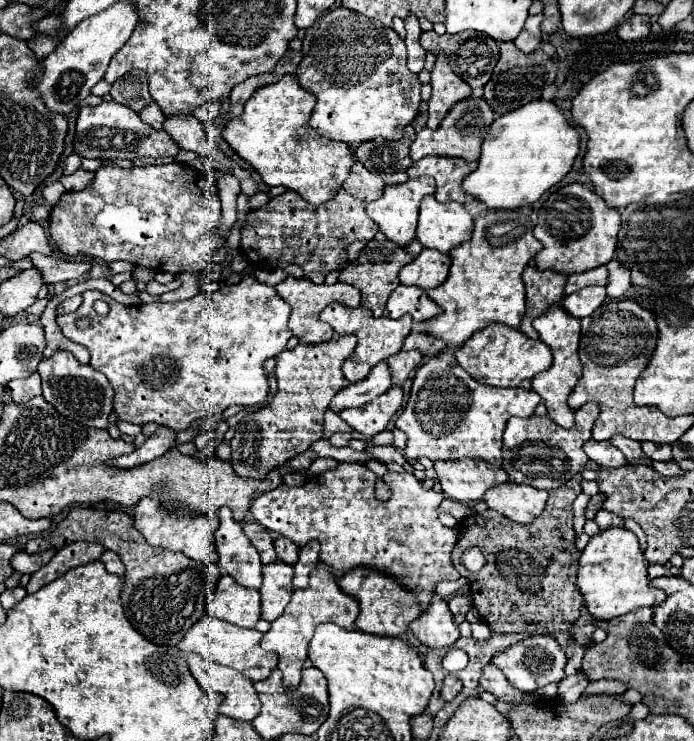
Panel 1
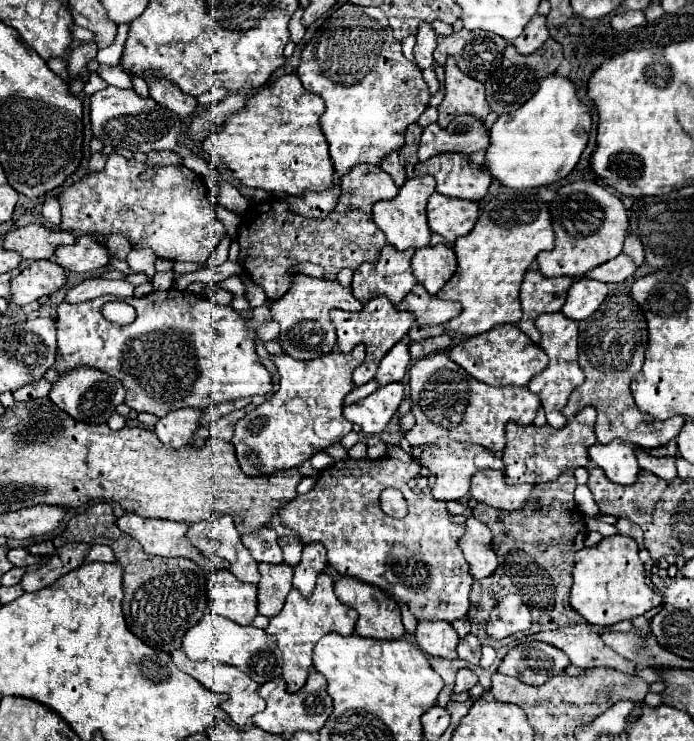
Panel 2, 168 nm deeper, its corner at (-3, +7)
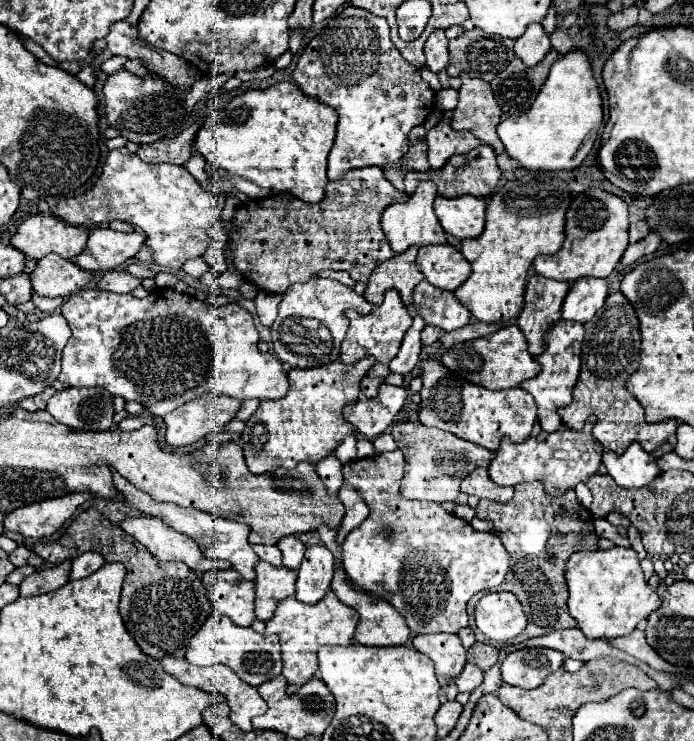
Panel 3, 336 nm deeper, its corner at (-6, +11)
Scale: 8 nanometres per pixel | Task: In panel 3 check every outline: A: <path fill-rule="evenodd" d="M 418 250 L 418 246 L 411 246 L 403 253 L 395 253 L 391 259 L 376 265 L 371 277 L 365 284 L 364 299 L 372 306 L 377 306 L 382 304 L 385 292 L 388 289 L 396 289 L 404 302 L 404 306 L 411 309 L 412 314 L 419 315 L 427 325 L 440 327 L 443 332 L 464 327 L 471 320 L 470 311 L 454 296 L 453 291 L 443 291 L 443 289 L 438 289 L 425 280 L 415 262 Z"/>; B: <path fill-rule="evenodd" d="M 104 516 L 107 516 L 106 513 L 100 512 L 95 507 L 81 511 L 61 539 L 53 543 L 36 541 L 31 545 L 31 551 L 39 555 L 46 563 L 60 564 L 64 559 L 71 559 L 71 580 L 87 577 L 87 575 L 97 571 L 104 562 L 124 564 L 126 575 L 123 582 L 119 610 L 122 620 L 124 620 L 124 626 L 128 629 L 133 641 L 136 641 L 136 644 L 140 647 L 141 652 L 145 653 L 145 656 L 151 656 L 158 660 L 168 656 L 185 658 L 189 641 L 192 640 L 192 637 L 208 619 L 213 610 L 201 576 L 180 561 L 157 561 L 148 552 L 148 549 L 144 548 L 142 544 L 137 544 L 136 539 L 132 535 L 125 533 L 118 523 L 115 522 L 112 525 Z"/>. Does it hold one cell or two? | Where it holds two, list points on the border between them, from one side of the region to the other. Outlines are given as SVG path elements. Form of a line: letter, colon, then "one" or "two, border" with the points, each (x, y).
A: two, border (424, 280), (412, 290), (410, 308)
B: two, border (72, 560), (86, 550), (97, 550), (105, 561)

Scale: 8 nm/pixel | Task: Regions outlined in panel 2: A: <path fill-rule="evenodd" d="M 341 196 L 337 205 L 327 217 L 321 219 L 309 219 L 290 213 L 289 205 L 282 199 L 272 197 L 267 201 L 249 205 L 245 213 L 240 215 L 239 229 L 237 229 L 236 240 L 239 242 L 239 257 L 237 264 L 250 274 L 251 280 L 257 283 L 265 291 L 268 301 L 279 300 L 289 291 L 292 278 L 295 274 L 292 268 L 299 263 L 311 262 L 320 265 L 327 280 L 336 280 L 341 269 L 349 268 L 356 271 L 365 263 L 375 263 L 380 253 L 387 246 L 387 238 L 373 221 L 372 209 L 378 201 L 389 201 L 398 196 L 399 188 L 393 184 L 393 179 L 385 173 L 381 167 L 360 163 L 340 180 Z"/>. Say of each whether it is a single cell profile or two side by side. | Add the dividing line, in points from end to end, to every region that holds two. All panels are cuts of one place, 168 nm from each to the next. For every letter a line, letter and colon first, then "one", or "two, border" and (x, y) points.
A: one

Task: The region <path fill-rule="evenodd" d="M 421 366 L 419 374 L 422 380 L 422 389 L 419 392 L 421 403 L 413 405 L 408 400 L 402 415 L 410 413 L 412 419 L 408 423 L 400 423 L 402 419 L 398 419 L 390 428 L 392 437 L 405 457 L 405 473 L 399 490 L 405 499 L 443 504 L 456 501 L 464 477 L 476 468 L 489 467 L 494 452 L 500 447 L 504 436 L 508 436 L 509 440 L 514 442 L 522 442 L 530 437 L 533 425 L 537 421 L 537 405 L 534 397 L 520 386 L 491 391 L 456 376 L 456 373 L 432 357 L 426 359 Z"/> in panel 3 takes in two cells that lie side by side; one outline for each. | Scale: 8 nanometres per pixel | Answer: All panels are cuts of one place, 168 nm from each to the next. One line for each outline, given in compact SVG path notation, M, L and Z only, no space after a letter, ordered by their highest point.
M432 357L426 359L421 366L421 403L416 417L424 427L453 433L460 439L492 452L498 450L504 436L508 436L509 440L514 442L522 442L530 437L533 425L537 421L537 405L534 397L525 389L521 389L520 386L500 391L482 388L456 376L456 373Z
M408 400L402 415L410 413L412 419L408 423L400 423L402 419L398 419L390 428L392 437L405 457L405 473L399 488L401 496L404 496L405 499L441 504L456 501L464 477L476 468L488 468L494 452L465 439L460 439L453 433L424 427L416 417L419 409L419 405L413 405Z

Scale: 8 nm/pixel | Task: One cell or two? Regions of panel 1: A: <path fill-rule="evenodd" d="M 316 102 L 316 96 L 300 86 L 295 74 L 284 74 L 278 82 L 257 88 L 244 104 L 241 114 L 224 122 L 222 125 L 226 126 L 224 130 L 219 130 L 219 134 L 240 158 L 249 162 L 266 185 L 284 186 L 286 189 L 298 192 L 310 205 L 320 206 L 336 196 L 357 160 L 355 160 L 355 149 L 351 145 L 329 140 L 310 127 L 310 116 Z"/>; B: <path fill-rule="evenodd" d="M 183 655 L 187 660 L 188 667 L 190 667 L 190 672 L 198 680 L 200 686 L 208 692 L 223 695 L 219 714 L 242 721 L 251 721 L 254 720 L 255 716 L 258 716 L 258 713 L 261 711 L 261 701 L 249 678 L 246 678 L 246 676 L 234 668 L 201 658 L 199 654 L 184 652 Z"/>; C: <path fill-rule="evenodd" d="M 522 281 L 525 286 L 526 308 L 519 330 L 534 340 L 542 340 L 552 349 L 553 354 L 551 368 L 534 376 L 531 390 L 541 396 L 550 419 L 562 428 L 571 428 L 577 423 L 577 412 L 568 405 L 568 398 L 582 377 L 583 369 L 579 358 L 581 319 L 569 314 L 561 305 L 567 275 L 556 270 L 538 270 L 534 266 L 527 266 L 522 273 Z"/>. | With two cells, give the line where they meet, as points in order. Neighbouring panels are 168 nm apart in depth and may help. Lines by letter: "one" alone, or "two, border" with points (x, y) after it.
A: one
B: one
C: two, border (560, 303), (555, 302), (532, 322), (539, 338)

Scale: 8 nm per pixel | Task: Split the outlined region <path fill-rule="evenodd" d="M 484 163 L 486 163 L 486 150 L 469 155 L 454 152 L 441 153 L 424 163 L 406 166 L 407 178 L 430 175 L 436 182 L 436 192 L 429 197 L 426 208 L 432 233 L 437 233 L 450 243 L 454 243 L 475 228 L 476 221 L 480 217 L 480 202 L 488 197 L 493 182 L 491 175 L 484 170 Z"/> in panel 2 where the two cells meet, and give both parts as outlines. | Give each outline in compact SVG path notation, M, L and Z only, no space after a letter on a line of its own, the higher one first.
M486 150L477 151L472 154L464 153L441 153L439 156L431 157L424 163L418 165L406 166L406 177L413 179L415 177L430 175L436 182L436 192L445 195L445 197L465 199L480 203L486 196L493 178L484 170L486 163Z
M434 192L427 202L427 218L432 233L437 233L454 243L471 233L480 217L478 202L445 197Z

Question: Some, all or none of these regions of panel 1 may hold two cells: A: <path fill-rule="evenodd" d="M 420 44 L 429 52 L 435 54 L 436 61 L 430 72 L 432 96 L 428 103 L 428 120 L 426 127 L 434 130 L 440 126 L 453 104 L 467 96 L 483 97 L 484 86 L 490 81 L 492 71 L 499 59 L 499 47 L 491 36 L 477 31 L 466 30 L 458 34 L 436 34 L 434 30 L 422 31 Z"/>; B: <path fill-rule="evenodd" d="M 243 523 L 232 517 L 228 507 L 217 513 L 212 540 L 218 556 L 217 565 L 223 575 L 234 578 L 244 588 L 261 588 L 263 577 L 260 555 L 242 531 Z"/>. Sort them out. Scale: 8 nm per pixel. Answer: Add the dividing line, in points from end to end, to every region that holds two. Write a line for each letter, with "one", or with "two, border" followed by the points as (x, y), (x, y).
A: two, border (435, 54), (439, 50), (445, 54), (449, 67), (465, 81), (473, 94)
B: one

